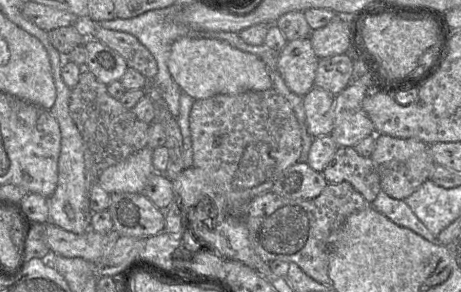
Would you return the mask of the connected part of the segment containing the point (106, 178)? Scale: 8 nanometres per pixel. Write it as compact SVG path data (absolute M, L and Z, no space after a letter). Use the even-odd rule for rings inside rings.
M144 147L118 164L102 170L95 182L109 194L143 193L148 179L155 173L152 152L153 149Z

